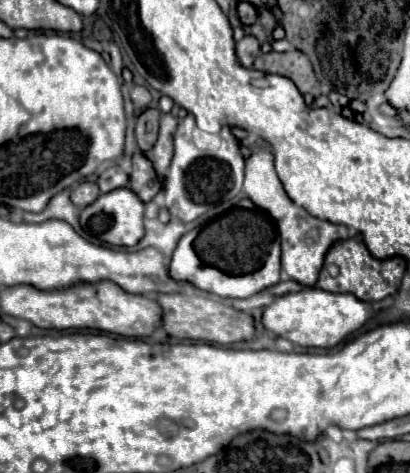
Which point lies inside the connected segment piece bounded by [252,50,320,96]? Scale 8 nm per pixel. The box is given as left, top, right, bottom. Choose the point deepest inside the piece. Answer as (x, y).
(294, 65)

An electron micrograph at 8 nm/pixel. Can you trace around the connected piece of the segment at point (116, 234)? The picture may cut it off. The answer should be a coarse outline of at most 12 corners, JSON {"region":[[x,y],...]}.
{"region":[[118,188],[80,212],[92,238],[136,246],[144,204]]}

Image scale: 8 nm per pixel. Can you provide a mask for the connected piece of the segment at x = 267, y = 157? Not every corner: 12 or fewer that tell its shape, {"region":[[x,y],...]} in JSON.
{"region":[[270,150],[246,160],[244,194],[276,220],[281,267],[312,288],[348,228],[288,198]]}

